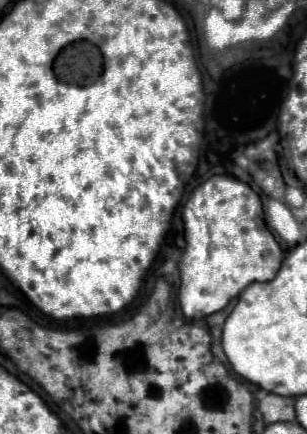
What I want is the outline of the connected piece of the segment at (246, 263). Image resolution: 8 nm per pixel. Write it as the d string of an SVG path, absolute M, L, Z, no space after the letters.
M215 175L203 185L199 185L189 201L183 207L184 237L187 241L183 257L179 261L181 287L179 287L179 305L187 319L201 321L211 313L221 311L227 303L237 297L249 283L271 281L281 265L283 253L271 231L263 221L263 209L259 195L243 181L227 175Z

